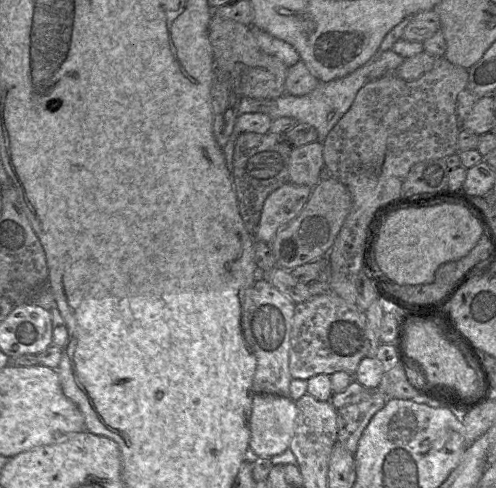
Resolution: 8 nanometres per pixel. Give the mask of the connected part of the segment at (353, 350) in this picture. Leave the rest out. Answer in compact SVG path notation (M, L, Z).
M334 292L312 296L295 305L290 337L289 372L294 379L304 379L336 372L354 375L362 359L381 344L367 325L365 311L349 305Z

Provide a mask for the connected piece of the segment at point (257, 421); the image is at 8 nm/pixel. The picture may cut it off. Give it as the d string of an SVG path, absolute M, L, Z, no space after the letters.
M255 394L250 419L250 457L272 458L285 452L294 434L297 406L289 396Z

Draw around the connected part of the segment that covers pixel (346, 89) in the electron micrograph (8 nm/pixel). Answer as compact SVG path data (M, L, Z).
M392 50L380 52L375 57L357 68L352 73L334 79L328 82L319 82L318 86L310 93L303 96L292 96L283 94L275 99L253 99L249 97L240 97L237 104L239 114L245 113L263 113L267 114L272 120L280 117L290 117L298 123L306 123L311 125L317 131L317 142L323 142L328 133L333 129L336 123L345 115L354 102L357 93L368 81L368 74L371 70L371 63L374 59L384 61L389 72L395 71L404 61L404 58Z

